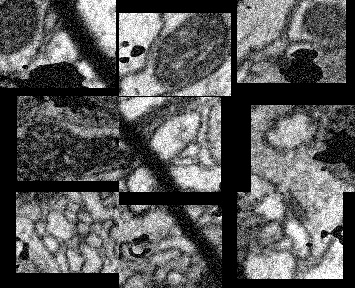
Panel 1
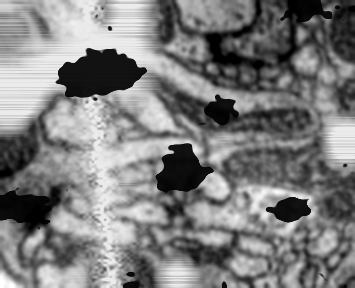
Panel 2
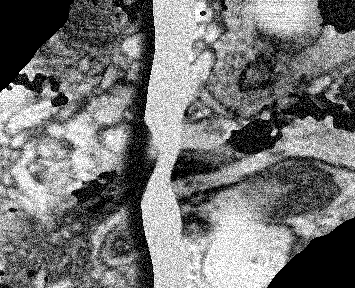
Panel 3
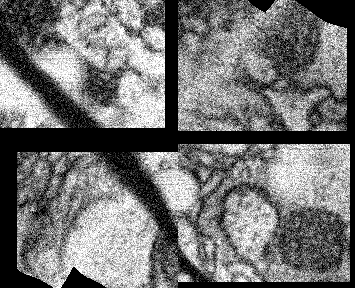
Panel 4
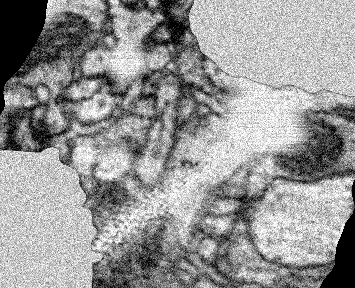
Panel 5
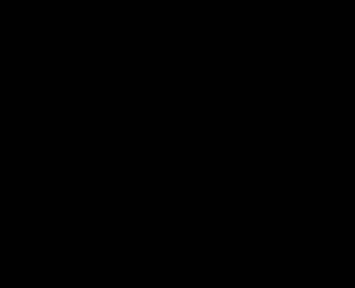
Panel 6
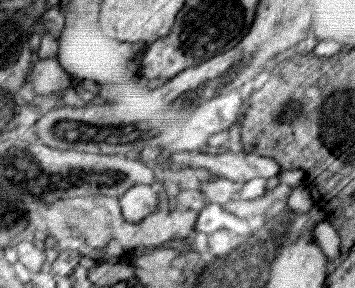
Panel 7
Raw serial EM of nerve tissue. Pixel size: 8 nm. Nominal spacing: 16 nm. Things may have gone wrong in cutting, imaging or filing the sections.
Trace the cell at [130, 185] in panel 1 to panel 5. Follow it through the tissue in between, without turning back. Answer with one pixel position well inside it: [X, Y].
[116, 162]

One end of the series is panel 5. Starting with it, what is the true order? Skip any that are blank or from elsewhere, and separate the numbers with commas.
5, 4, 2, 1, 3, 7

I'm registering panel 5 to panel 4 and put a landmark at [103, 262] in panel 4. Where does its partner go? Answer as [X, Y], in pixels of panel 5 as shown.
[327, 225]

